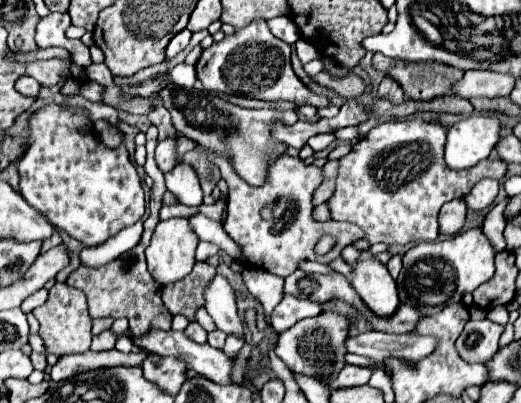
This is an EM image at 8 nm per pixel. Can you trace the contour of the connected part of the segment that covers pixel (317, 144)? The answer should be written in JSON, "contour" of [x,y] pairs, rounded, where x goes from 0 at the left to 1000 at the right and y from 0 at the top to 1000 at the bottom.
{"contour":[[[610,333],[593,342],[589,357],[597,362],[603,377],[610,377],[631,362],[641,345],[645,342],[639,333]]]}

